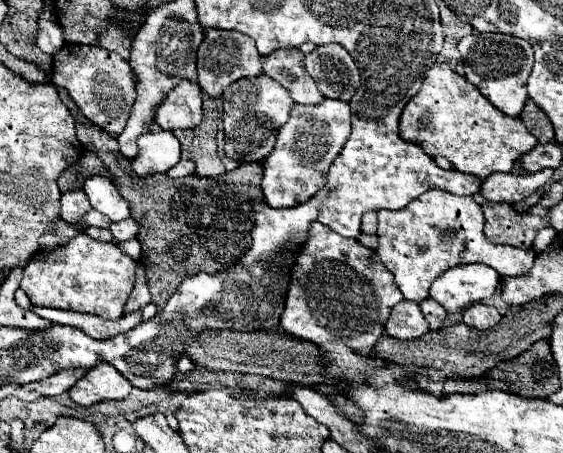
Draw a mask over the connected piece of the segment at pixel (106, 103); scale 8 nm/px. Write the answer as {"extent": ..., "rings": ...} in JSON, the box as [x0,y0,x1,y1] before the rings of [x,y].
{"extent":[51,44,135,138],"rings":[[[65,44],[61,52],[53,56],[53,76],[51,82],[59,88],[65,88],[69,96],[79,106],[81,114],[105,130],[109,136],[117,138],[125,128],[131,106],[135,102],[135,76],[127,60],[117,52],[103,50],[99,46],[69,46]]]}

